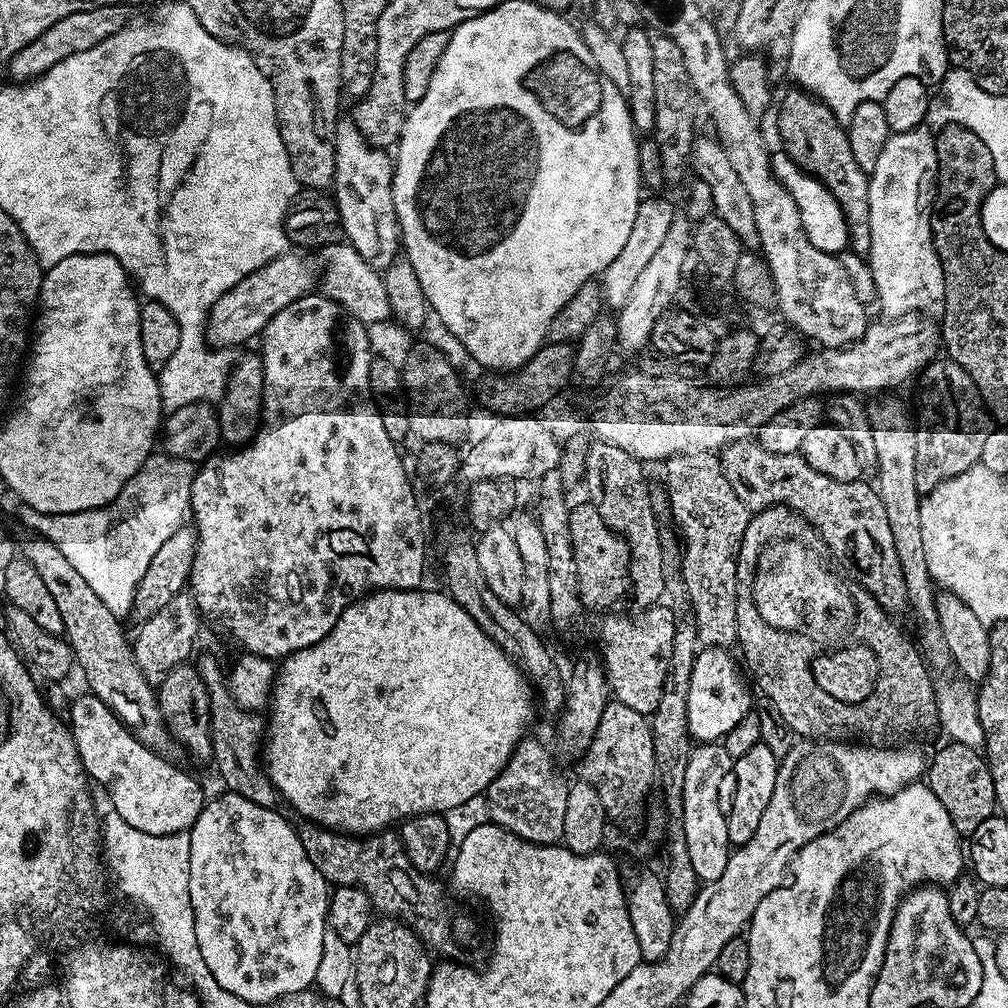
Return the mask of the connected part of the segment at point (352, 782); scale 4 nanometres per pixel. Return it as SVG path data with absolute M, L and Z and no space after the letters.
M381 588L371 594L365 595L363 598L357 599L360 600L357 604L350 605L341 616L339 613L339 615L335 617L332 628L320 641L310 645L308 648L298 650L293 656L283 657L282 663L279 665L276 673L276 683L272 686L270 711L267 713L267 715L269 714L268 724L266 720L266 739L262 744L262 764L267 771L268 780L270 783L276 785L276 788L280 791L283 803L287 804L295 815L303 816L311 820L313 824L319 824L322 828L331 828L334 832L343 832L345 834L371 834L391 829L393 826L399 825L401 822L407 820L408 817L420 816L423 812L443 813L447 809L459 806L462 802L467 802L470 798L484 796L488 791L490 782L494 782L494 778L498 778L498 774L506 766L506 762L512 756L513 750L519 746L521 740L525 739L527 732L524 731L527 730L528 723L532 720L534 696L520 669L512 663L512 657L505 654L502 649L482 631L478 626L478 622L474 622L474 618L470 618L470 614L466 614L466 610L462 606L458 606L458 602L454 602L451 597L446 595L443 591L440 591L441 593L424 591L425 590L413 590L407 592L401 588Z

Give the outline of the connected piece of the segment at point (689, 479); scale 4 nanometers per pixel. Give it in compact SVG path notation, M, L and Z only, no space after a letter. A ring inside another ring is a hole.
M699 452L670 456L663 468L668 504L684 535L680 576L684 579L684 592L696 618L696 639L704 646L735 645L736 556L748 525L749 510L738 494L734 494L730 482L726 482L719 455Z

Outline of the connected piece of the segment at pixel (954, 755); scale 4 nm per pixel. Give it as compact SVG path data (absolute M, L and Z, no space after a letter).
M951 742L945 745L945 748L938 749L930 756L930 763L926 768L926 783L938 802L942 802L946 814L950 814L950 822L954 822L957 833L968 838L974 830L978 830L980 823L986 822L986 818L997 811L994 778L977 749Z

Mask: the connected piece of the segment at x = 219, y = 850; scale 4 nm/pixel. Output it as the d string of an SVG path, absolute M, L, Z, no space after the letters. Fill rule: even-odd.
M225 791L224 796L217 800L209 799L205 803L202 814L194 822L188 832L190 838L190 902L194 910L194 934L198 938L198 950L202 950L202 959L214 974L218 986L238 998L244 999L255 1006L269 1006L270 1004L311 989L316 982L318 962L322 962L322 946L324 934L328 928L328 901L330 899L330 885L314 870L314 862L306 858L306 850L302 850L302 842L298 842L298 834L287 822L285 817L277 814L275 808L263 808L247 798Z

